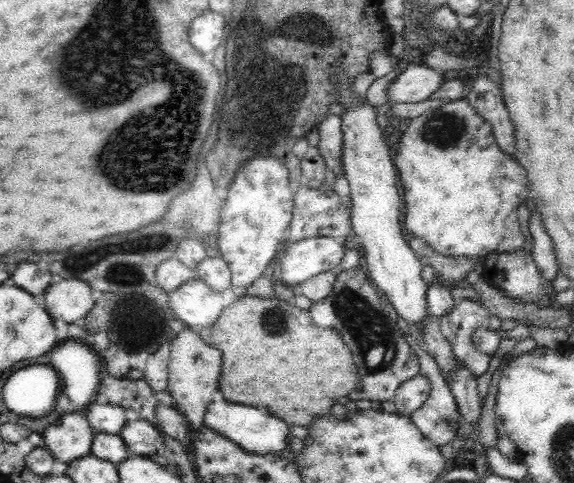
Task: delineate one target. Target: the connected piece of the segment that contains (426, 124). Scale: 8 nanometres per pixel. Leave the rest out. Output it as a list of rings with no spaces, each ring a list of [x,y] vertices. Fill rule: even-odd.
[[[457,99],[455,101],[448,100],[435,110],[427,110],[423,114],[420,114],[417,118],[412,119],[409,127],[402,132],[402,136],[399,140],[399,147],[395,160],[393,161],[395,168],[399,173],[399,178],[403,182],[403,190],[405,194],[405,228],[404,230],[411,234],[412,237],[417,237],[427,242],[427,244],[435,252],[439,254],[456,257],[466,256],[470,259],[475,257],[484,258],[484,256],[491,251],[497,251],[500,253],[509,253],[521,248],[524,244],[524,236],[517,224],[517,208],[525,202],[527,198],[527,174],[521,170],[521,166],[513,160],[509,160],[497,146],[497,142],[493,140],[493,134],[491,134],[491,126],[488,122],[485,122],[484,118],[481,118],[471,106],[469,106],[468,100]]]

